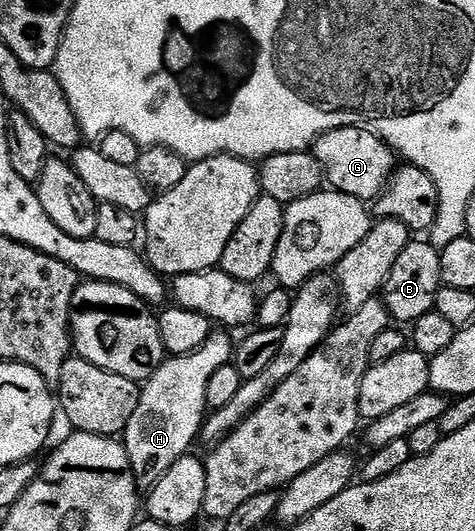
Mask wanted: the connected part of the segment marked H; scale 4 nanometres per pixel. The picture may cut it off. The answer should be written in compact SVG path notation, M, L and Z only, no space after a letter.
M225 330L210 331L207 342L203 342L199 350L182 356L169 356L159 370L141 384L139 406L135 406L135 414L131 414L131 422L127 422L123 433L138 493L148 494L155 482L159 482L159 478L179 462L179 458L190 455L192 448L189 447L198 443L201 425L207 419L211 374L233 359L235 340L229 336L232 335Z

